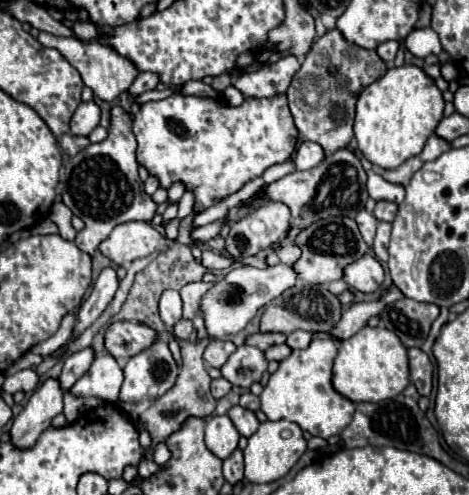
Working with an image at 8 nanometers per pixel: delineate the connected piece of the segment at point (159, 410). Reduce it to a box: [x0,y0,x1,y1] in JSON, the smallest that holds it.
[141,335,215,445]

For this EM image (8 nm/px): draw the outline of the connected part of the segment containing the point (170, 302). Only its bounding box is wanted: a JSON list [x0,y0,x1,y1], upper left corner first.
[159,289,183,331]

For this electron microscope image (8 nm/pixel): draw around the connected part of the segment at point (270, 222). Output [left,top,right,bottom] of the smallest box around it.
[225,201,289,259]

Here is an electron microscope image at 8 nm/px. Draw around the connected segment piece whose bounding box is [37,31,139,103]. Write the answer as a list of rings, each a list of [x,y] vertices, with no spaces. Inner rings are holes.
[[[39,33],[39,43],[51,49],[57,49],[79,73],[83,83],[93,91],[93,95],[101,101],[115,101],[123,91],[127,91],[131,87],[131,83],[135,81],[137,67],[133,65],[131,59],[119,55],[109,43],[105,45],[105,41],[93,41],[93,43],[81,43],[75,37],[55,37],[51,33]]]

